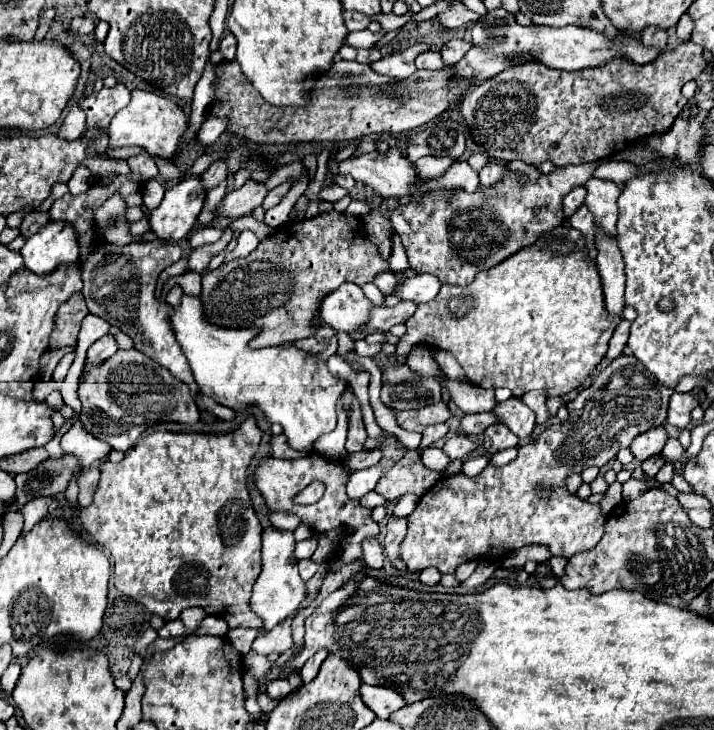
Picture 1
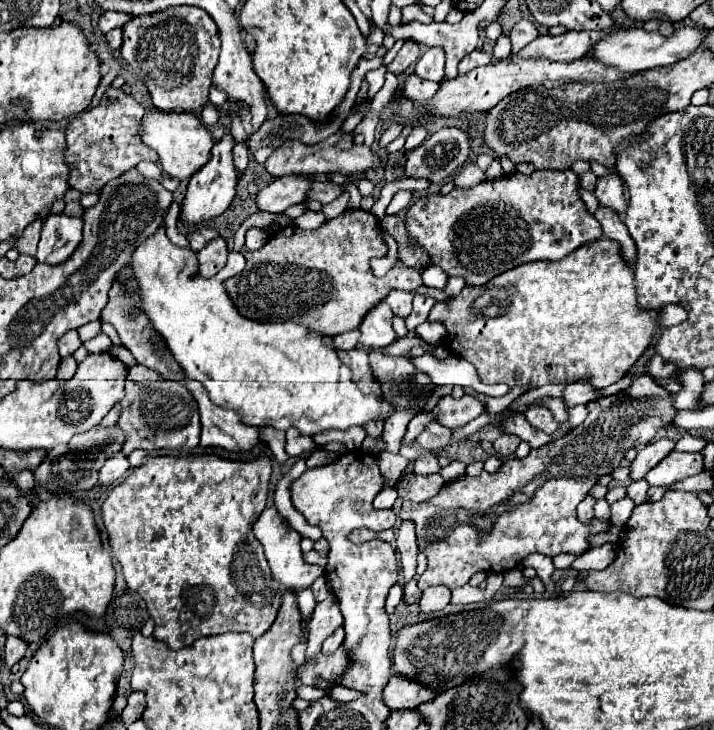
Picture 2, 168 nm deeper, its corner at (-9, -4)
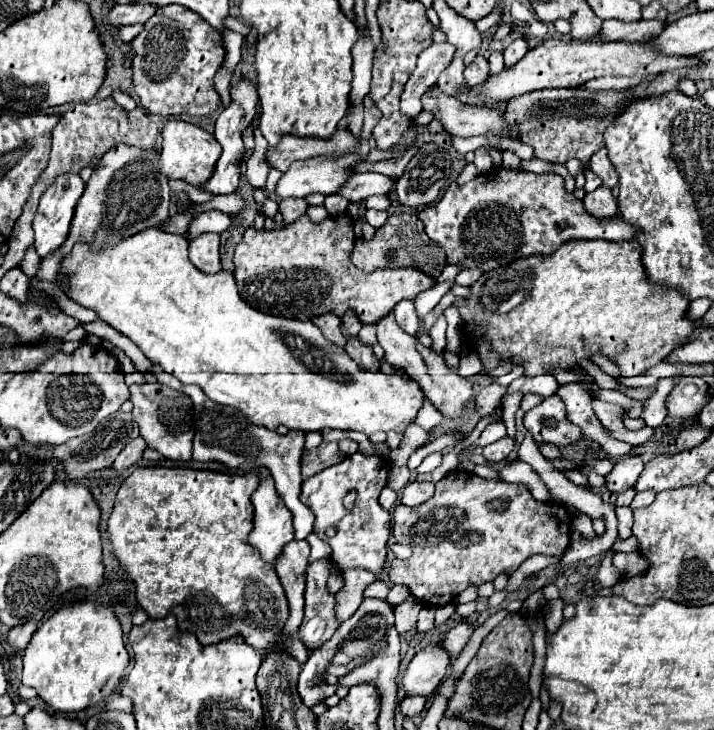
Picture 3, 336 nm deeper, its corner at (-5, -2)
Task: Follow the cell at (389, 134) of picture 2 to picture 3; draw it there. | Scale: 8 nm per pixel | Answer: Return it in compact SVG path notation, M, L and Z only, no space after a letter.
M432 43L430 47L426 47L416 63L416 73L410 75L406 89L402 93L402 101L400 101L400 111L408 117L416 117L422 111L420 105L420 95L436 85L440 73L452 63L454 57L454 47L450 43Z

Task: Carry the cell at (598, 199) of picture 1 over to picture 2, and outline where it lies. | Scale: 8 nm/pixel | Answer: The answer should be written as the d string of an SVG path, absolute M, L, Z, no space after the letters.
M610 171L604 177L598 177L598 185L596 185L596 197L600 205L612 207L614 211L618 211L620 215L626 211L626 199L624 199L624 183L622 179L616 175L616 171Z

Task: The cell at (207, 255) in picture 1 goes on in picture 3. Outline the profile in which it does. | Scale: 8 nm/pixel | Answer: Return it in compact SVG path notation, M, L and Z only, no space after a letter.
M202 233L190 241L190 261L204 273L218 273L220 253L218 253L220 237L218 233Z

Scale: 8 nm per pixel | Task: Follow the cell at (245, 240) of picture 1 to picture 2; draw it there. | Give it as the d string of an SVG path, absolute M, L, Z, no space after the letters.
M160 229L134 251L132 259L118 271L116 279L120 285L126 285L124 279L128 273L134 275L138 283L136 291L140 295L140 311L146 313L150 327L166 341L172 357L178 365L182 365L184 375L200 381L214 405L236 411L246 425L274 427L280 431L296 427L304 435L312 435L332 427L348 429L352 425L368 425L370 421L386 421L390 411L394 411L394 403L386 399L384 391L362 393L352 381L352 371L340 361L338 353L324 335L294 321L258 323L238 313L228 291L224 289L224 281L240 273L244 263L244 257L238 251L232 251L226 267L218 275L204 279L198 271L196 253L174 245Z

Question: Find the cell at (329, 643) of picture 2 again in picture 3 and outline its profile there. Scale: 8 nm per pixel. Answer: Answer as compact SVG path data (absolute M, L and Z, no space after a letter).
M350 569L342 577L344 587L336 593L338 607L334 607L338 623L344 623L346 619L350 619L350 615L354 615L364 599L364 589L376 581L376 577L366 569Z

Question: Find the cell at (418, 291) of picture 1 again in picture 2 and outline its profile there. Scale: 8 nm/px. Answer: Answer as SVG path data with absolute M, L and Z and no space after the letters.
M450 277L450 281L448 281L448 285L446 285L444 293L446 293L448 297L456 297L464 287L466 287L464 277Z

